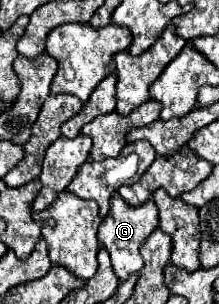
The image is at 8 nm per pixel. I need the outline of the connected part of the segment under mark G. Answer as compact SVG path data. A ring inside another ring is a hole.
M117 193L111 199L111 211L109 215L101 221L99 225L99 241L107 247L111 261L113 261L113 271L115 275L125 281L129 275L137 273L143 267L143 259L139 255L139 247L145 243L145 239L157 229L159 225L159 211L155 207L155 203L149 199L143 205L131 207L129 203L125 203Z

